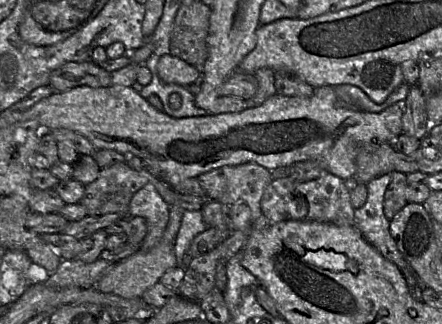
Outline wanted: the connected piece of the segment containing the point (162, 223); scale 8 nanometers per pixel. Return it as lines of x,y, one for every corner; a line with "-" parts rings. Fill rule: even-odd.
147,184
132,197
129,215
146,220
147,234
138,251
147,252
160,241
166,230
169,205
153,185

